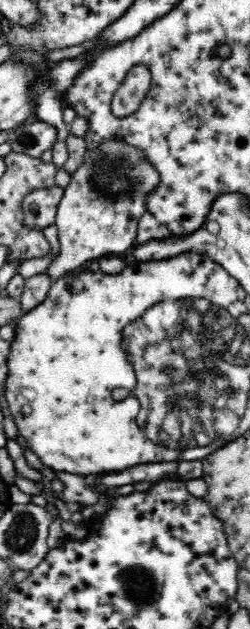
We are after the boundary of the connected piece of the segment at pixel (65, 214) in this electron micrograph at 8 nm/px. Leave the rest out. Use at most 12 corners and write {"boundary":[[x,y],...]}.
{"boundary":[[120,139],[86,151],[57,208],[57,282],[137,239],[157,172]]}

